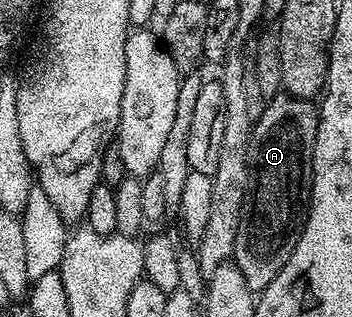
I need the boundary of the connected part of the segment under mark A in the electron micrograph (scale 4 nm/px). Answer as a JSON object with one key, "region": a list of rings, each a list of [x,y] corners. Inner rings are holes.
{"region":[[[279,92],[267,101],[263,116],[254,120],[248,144],[248,188],[232,261],[240,268],[244,284],[255,292],[266,290],[280,276],[306,227],[319,117],[313,101]]]}

